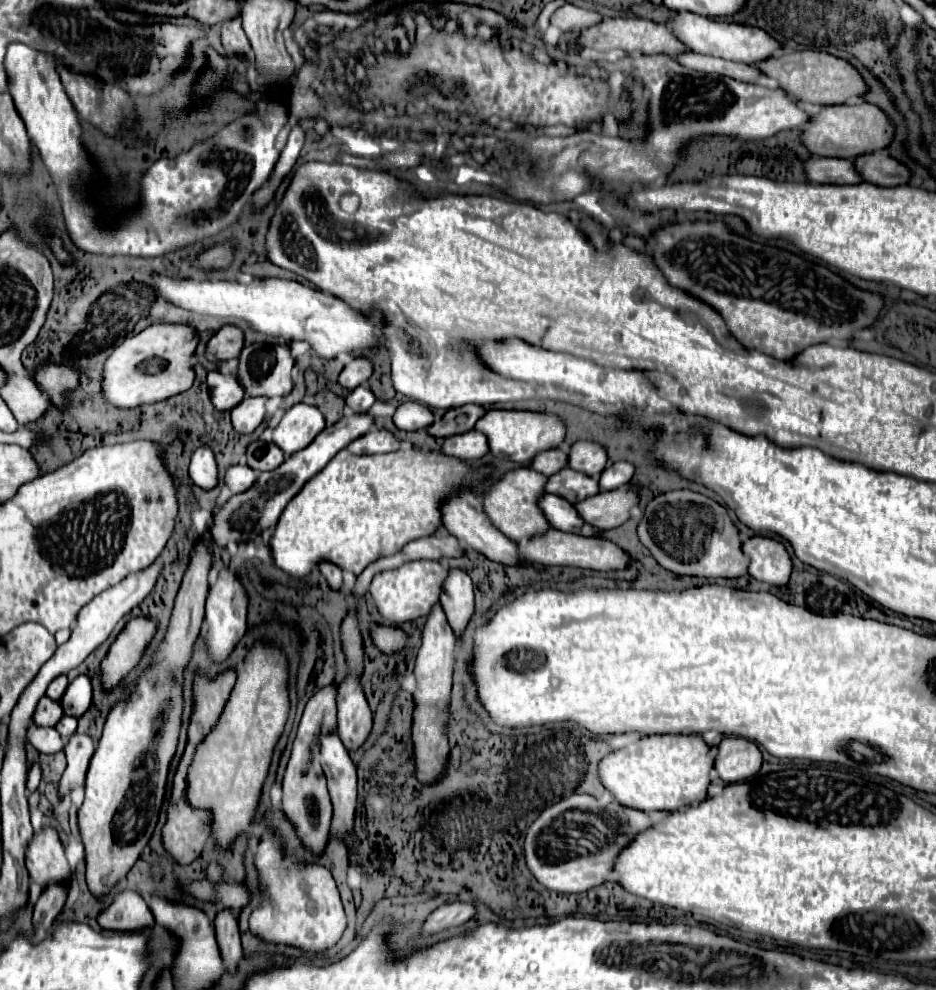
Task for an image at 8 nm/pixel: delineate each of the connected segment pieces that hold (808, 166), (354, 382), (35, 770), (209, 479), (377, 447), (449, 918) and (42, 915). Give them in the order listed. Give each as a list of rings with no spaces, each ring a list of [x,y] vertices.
[[[810,157],[804,163],[804,173],[812,183],[834,183],[834,185],[852,185],[862,179],[854,171],[852,161],[848,159],[822,159]]]
[[[358,357],[358,359],[352,359],[352,361],[342,369],[342,373],[338,375],[338,383],[340,383],[342,389],[352,391],[352,389],[356,389],[358,385],[364,385],[370,375],[372,375],[372,365],[370,365],[370,361],[364,359],[364,357]]]
[[[33,764],[28,771],[26,783],[26,787],[31,791],[31,793],[37,790],[41,776],[40,766],[38,764]]]
[[[200,447],[192,453],[190,459],[190,479],[202,487],[202,489],[212,489],[218,481],[218,469],[214,461],[214,453],[208,447]]]
[[[370,431],[362,435],[360,439],[352,441],[348,445],[348,451],[354,455],[372,455],[372,453],[390,453],[398,451],[400,441],[390,431]]]
[[[454,901],[454,903],[446,903],[442,907],[438,907],[434,913],[428,915],[426,923],[424,923],[424,935],[436,933],[440,929],[448,929],[448,927],[456,927],[462,925],[466,921],[470,921],[476,915],[476,903],[468,901]]]
[[[50,883],[44,887],[42,895],[34,905],[34,927],[36,929],[50,929],[56,915],[62,911],[66,897],[70,893],[70,883]]]

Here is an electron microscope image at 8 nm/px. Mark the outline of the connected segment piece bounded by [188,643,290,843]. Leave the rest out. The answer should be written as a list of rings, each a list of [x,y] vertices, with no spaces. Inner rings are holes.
[[[260,643],[254,645],[254,649],[246,655],[244,665],[238,669],[236,685],[218,725],[198,747],[192,769],[188,771],[188,801],[194,807],[210,809],[214,813],[212,839],[216,843],[232,843],[232,839],[250,825],[256,811],[262,781],[270,767],[272,749],[284,731],[290,709],[290,703],[288,707],[278,707],[286,699],[280,685],[284,667],[286,659],[280,651]],[[200,775],[204,775],[204,779],[200,779]]]

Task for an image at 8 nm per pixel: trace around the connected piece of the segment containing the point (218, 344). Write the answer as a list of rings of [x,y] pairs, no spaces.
[[[226,325],[208,341],[206,349],[214,351],[216,359],[220,361],[234,359],[240,355],[240,349],[242,349],[242,331],[234,325]]]

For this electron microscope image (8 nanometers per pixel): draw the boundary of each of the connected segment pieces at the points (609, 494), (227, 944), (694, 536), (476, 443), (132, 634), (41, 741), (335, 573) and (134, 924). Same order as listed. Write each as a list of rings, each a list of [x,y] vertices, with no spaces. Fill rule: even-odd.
[[[626,489],[600,491],[584,501],[574,503],[582,519],[600,531],[620,527],[630,517],[630,509],[634,505],[638,505],[638,495]]]
[[[220,905],[220,911],[214,919],[216,927],[216,939],[220,945],[220,953],[226,959],[228,967],[234,969],[238,959],[242,957],[242,945],[240,945],[240,933],[238,933],[238,919],[230,907]]]
[[[688,489],[654,497],[638,523],[638,539],[652,553],[656,563],[676,575],[694,577],[742,577],[748,559],[740,549],[738,529],[732,525],[726,507],[718,501]]]
[[[472,429],[468,433],[444,439],[442,453],[450,455],[450,457],[458,457],[462,461],[474,461],[488,453],[488,443],[480,431]]]
[[[138,617],[138,619],[132,619],[126,625],[126,629],[118,635],[114,645],[110,647],[110,653],[102,661],[104,685],[108,689],[114,687],[140,661],[140,655],[150,643],[154,631],[156,631],[154,619]]]
[[[34,723],[28,727],[28,741],[40,753],[58,753],[58,751],[64,751],[64,747],[66,747],[66,739],[62,739],[56,729],[36,727]]]
[[[320,563],[320,573],[330,582],[333,590],[339,590],[343,585],[343,570],[332,563]]]
[[[120,891],[114,901],[98,915],[98,923],[104,929],[118,931],[134,931],[142,927],[150,927],[154,917],[146,905],[146,901],[136,891]]]

